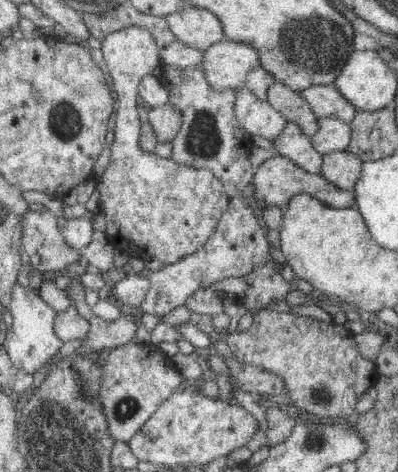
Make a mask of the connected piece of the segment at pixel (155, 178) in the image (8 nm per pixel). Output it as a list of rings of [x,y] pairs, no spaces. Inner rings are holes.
[[[127,26],[108,34],[101,44],[105,66],[113,79],[113,92],[119,99],[111,121],[116,137],[111,147],[111,159],[96,185],[101,197],[111,196],[115,202],[119,238],[113,242],[113,247],[143,251],[165,265],[177,263],[179,258],[193,254],[205,244],[231,200],[223,183],[211,171],[177,165],[172,159],[160,158],[139,147],[138,88],[160,61],[160,47],[155,44],[152,34],[146,28]]]

